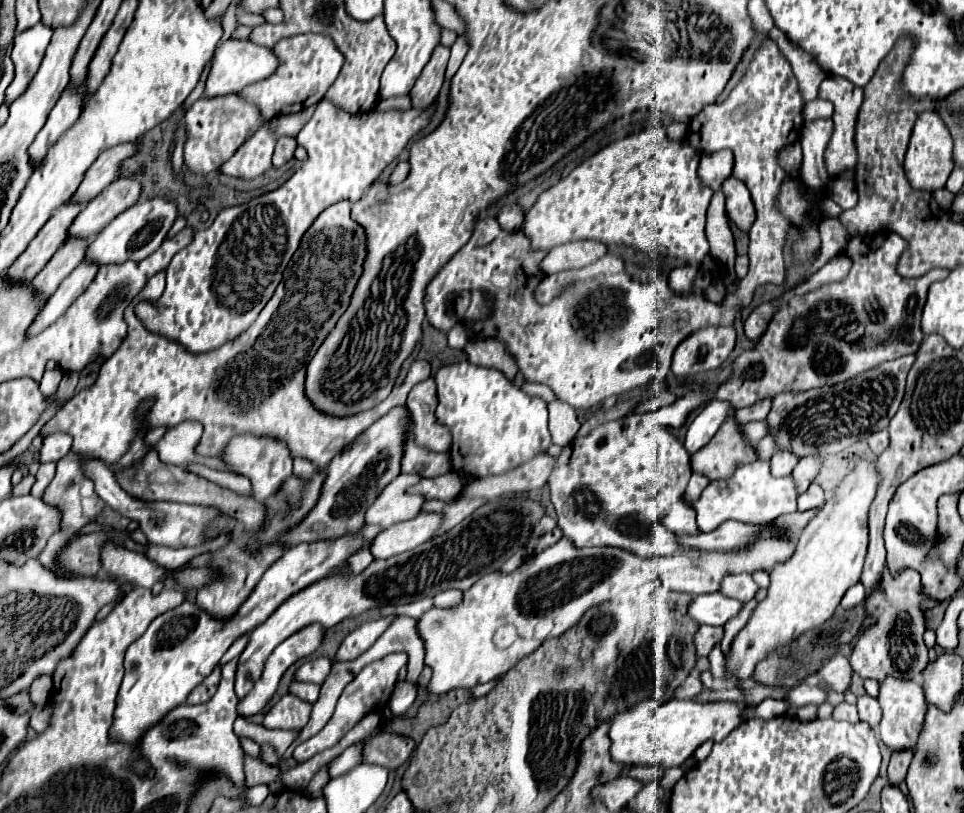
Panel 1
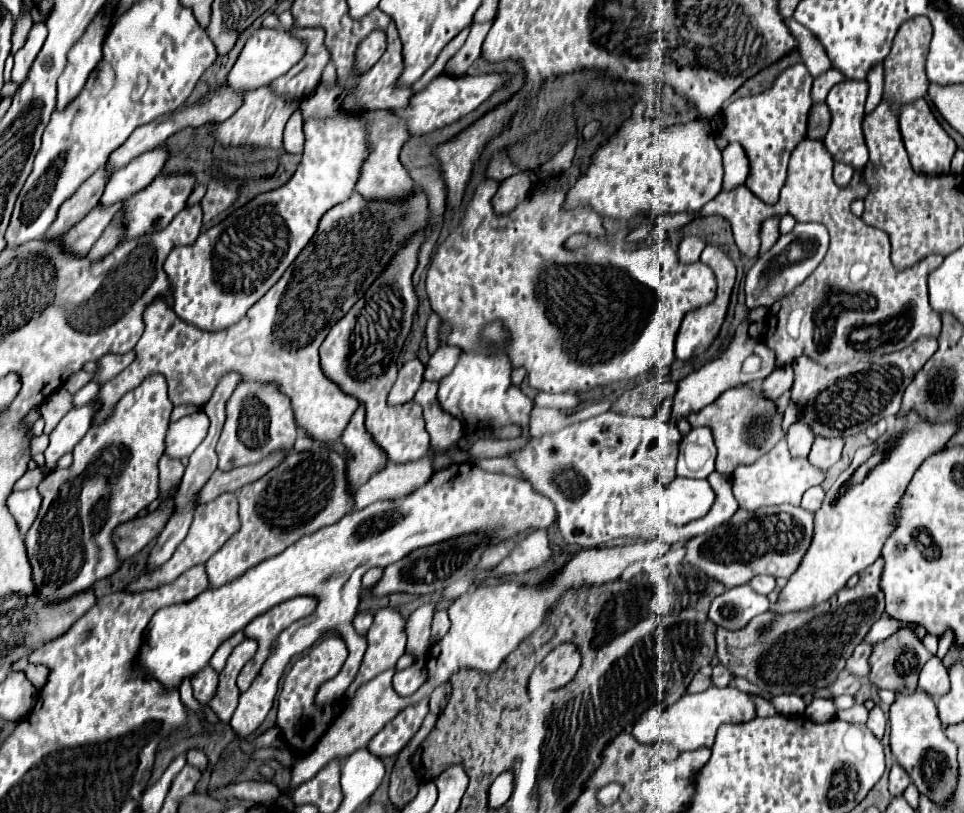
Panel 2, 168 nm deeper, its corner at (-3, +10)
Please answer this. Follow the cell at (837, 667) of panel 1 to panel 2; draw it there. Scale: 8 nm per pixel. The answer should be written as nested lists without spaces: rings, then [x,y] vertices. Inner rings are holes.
[[[861,643],[855,649],[853,657],[847,661],[847,667],[845,669],[849,673],[857,675],[857,677],[867,677],[869,675],[869,655],[871,655],[871,651],[873,651],[873,645],[871,643]]]

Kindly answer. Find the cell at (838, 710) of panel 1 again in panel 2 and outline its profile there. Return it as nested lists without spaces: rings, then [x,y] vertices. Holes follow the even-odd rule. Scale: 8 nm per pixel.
[[[855,705],[855,707],[847,709],[847,711],[839,711],[839,713],[837,713],[837,717],[839,717],[841,721],[859,723],[859,725],[867,723],[867,715],[869,715],[869,711],[865,709],[865,705]]]

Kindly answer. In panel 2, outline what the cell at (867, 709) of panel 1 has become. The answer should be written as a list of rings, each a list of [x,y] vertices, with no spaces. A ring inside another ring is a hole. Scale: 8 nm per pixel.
[[[875,707],[873,711],[869,711],[867,727],[871,729],[871,733],[873,733],[879,741],[881,741],[883,735],[885,735],[885,725],[887,725],[887,721],[885,721],[885,715],[883,715],[883,711],[881,711],[879,707]]]

